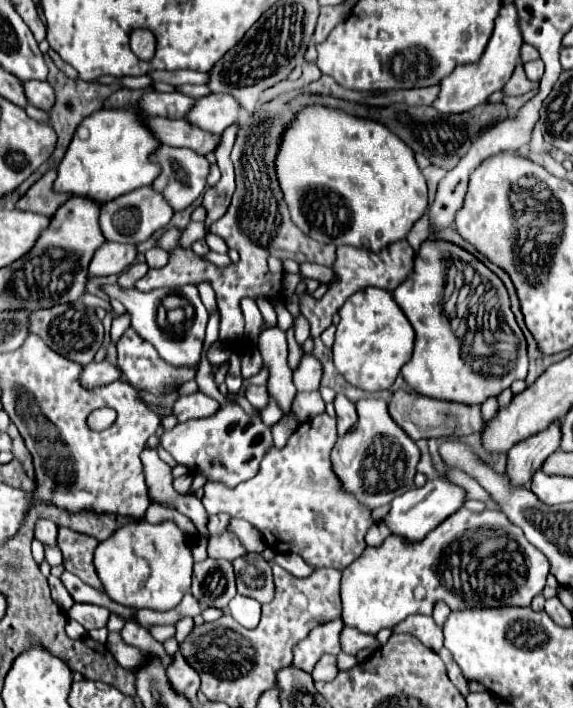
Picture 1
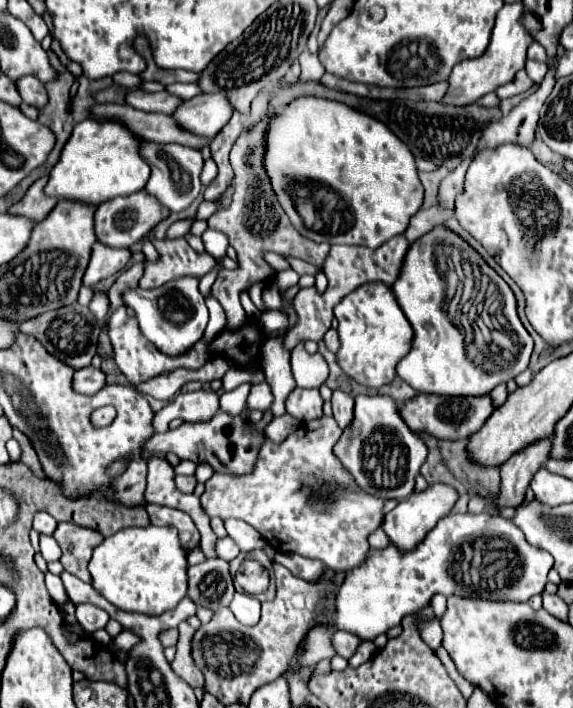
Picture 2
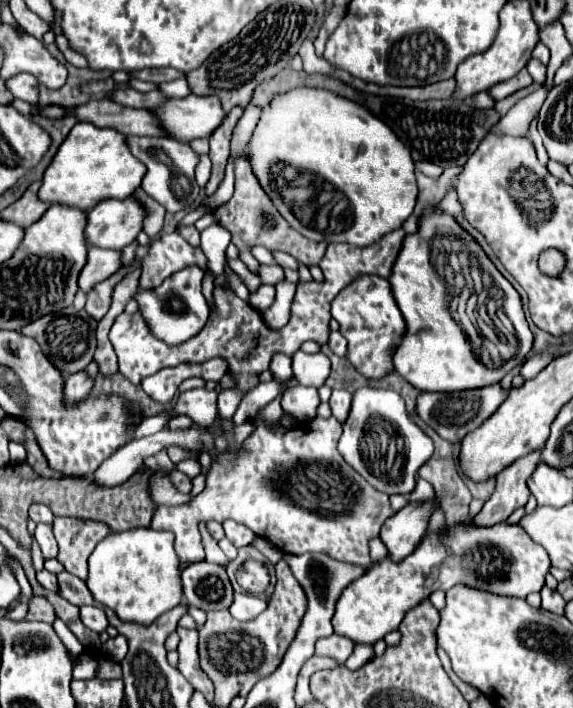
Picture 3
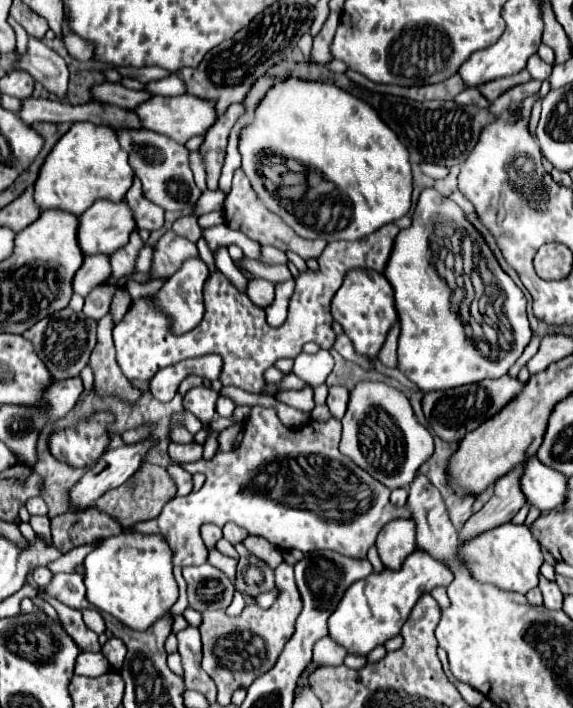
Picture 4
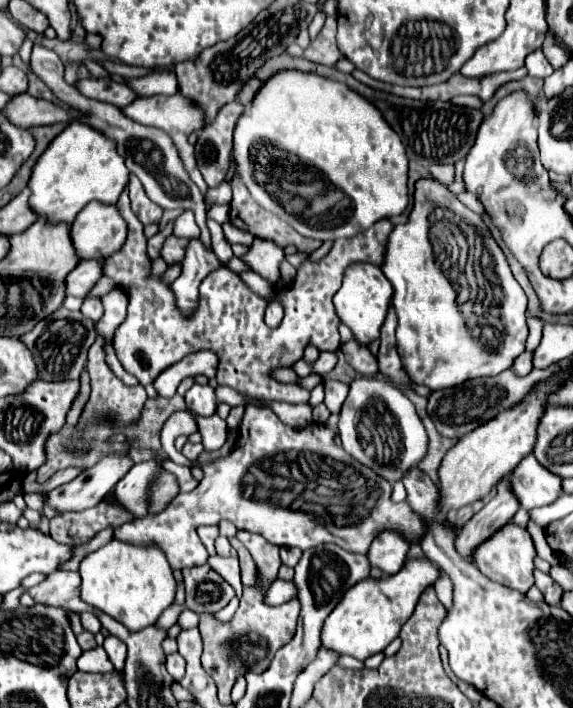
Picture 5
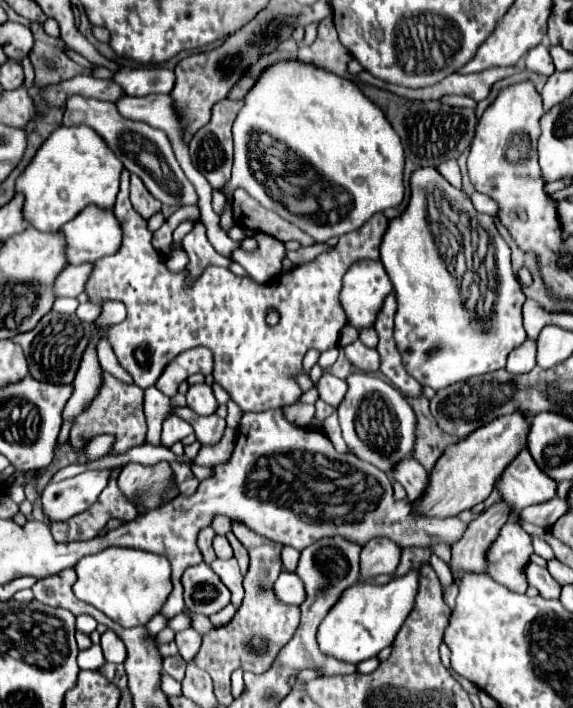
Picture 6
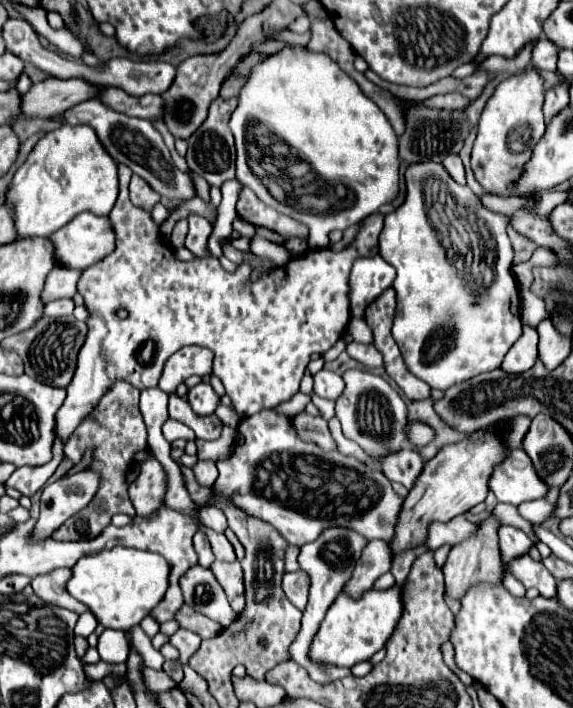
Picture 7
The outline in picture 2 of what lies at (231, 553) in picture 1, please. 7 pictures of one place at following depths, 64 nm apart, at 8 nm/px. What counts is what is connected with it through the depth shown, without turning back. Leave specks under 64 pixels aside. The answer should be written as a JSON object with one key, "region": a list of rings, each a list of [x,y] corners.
{"region":[[[230,536],[216,540],[216,556],[218,556],[218,558],[230,562],[230,560],[236,558],[238,554],[240,554],[240,550],[236,548],[236,544],[234,544],[234,540],[232,540]]]}

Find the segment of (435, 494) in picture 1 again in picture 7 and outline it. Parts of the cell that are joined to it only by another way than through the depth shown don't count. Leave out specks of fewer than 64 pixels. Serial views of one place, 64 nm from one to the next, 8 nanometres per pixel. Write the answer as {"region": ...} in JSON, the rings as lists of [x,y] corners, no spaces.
{"region":[[[370,540],[356,562],[356,570],[350,578],[350,582],[344,586],[342,592],[348,592],[350,596],[360,596],[368,588],[374,586],[376,578],[382,576],[392,568],[394,554],[388,542],[384,540]]]}

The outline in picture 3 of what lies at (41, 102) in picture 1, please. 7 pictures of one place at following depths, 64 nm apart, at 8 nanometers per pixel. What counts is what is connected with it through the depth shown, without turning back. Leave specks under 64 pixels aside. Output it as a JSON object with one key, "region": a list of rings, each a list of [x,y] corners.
{"region":[[[32,74],[14,76],[14,78],[6,80],[6,86],[16,98],[20,98],[28,104],[38,104],[38,80]]]}

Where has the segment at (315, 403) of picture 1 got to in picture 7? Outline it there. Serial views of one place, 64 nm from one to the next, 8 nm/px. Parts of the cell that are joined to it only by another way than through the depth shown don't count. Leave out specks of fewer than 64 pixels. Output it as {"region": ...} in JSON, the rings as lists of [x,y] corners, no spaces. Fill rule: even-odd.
{"region":[[[120,164],[118,176],[120,194],[116,206],[110,212],[110,220],[116,232],[116,250],[104,260],[86,268],[78,282],[78,292],[84,296],[86,308],[90,312],[90,318],[86,322],[88,336],[78,354],[78,368],[74,372],[74,380],[68,386],[68,396],[56,414],[56,434],[68,440],[68,436],[74,432],[80,420],[94,410],[94,406],[106,394],[114,380],[126,380],[140,390],[156,386],[166,360],[176,350],[188,344],[206,346],[214,352],[214,374],[222,380],[224,388],[228,390],[226,394],[230,396],[238,416],[250,416],[290,400],[300,388],[300,380],[310,362],[310,354],[324,354],[344,334],[350,320],[348,274],[352,262],[362,256],[378,254],[378,239],[380,230],[384,228],[384,216],[368,216],[362,222],[356,238],[342,250],[308,250],[308,254],[292,258],[286,266],[264,272],[260,280],[252,282],[252,270],[246,264],[240,264],[240,268],[234,274],[230,274],[220,266],[216,258],[178,262],[172,250],[166,246],[166,242],[160,240],[158,226],[152,222],[150,214],[142,208],[136,208],[130,202],[128,184],[132,170]],[[118,308],[128,308],[128,318],[118,318]]]}

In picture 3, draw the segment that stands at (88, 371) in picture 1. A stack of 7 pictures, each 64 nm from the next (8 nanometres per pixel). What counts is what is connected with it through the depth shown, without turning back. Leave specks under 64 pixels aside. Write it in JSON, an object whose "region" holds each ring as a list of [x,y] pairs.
{"region":[[[86,370],[68,376],[68,378],[66,378],[66,384],[64,384],[66,398],[68,398],[70,402],[76,402],[76,400],[86,398],[86,396],[92,392],[92,388],[94,388],[94,380],[96,380],[96,378],[88,376]]]}

